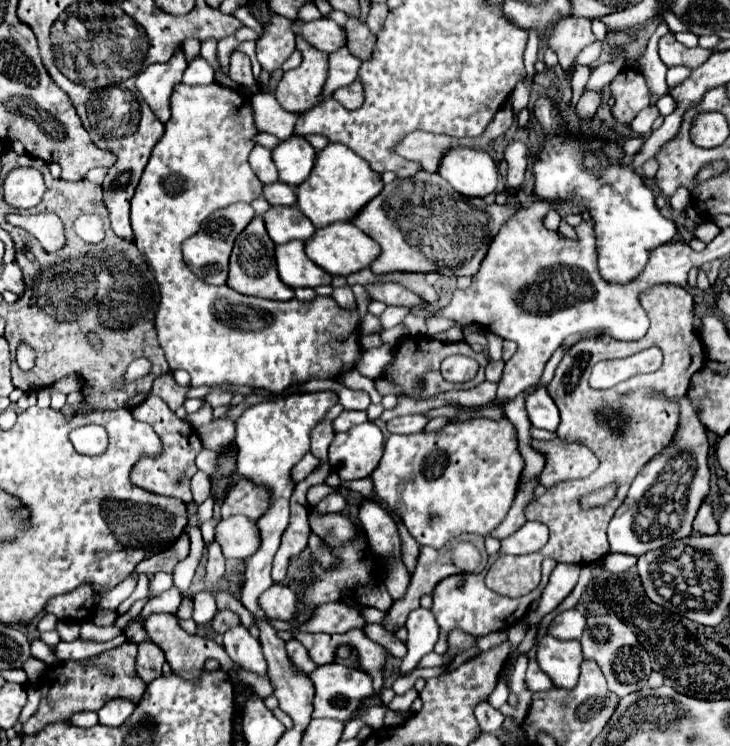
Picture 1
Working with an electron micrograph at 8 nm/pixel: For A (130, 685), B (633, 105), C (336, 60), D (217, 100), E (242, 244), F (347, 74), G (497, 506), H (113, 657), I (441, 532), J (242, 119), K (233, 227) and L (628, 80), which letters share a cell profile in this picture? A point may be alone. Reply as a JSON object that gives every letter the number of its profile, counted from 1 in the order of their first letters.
{"A":1,"B":2,"C":3,"D":4,"E":5,"F":3,"G":6,"H":1,"I":6,"J":4,"K":7,"L":2}

